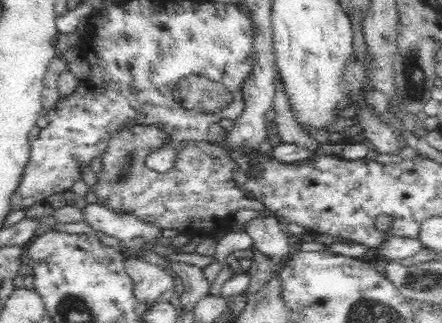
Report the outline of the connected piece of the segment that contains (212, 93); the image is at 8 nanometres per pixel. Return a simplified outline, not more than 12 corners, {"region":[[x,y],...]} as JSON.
{"region":[[192,74],[174,99],[187,112],[211,114],[234,96],[221,83]]}

